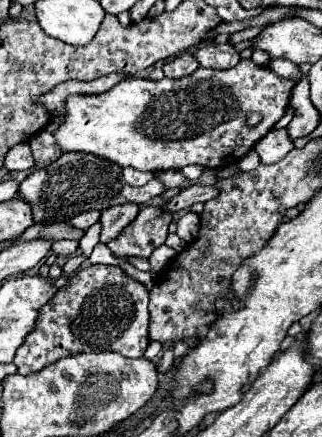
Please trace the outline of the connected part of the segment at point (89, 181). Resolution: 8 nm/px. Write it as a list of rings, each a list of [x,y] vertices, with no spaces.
[[[66,152],[62,154],[56,162],[52,162],[46,168],[34,170],[22,184],[20,184],[20,198],[26,200],[34,212],[36,222],[44,222],[50,218],[56,218],[56,222],[68,222],[76,214],[84,210],[106,210],[116,204],[126,204],[126,202],[136,202],[136,204],[146,204],[150,198],[160,196],[166,190],[166,186],[154,178],[142,188],[132,188],[128,182],[122,178],[122,168],[118,164],[112,164],[96,154],[86,154],[86,152]]]

